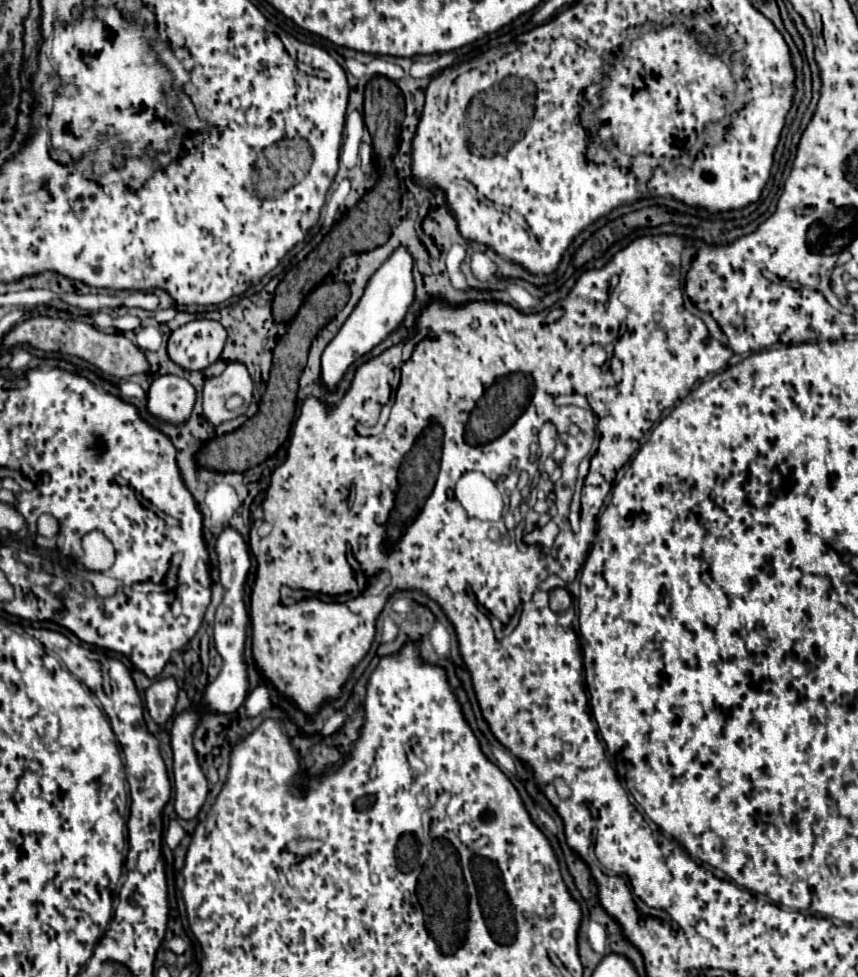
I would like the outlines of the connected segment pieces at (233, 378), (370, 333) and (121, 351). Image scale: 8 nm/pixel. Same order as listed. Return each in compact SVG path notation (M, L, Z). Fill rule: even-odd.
M229 362L225 372L221 372L221 376L213 376L205 382L203 386L203 412L207 416L207 420L215 426L219 426L225 420L237 418L241 416L251 398L253 398L253 382L251 376L245 368L245 364L241 362ZM233 394L243 396L243 402L235 402L235 400L227 401L227 408L225 408L225 400Z
M401 246L395 248L395 252L373 272L361 300L357 302L357 306L353 308L351 316L341 326L337 336L327 344L321 356L321 378L327 388L333 388L357 358L367 354L373 346L385 340L387 334L391 334L401 324L407 308L415 298L411 270L413 270L413 256L405 246Z
M39 316L15 326L9 334L3 338L3 348L11 348L15 344L31 344L43 352L61 352L61 354L73 354L79 358L89 360L95 364L104 376L127 378L131 374L147 372L147 360L143 352L127 340L123 334L105 334L93 328L91 324L77 322L77 320L61 320L47 316Z

